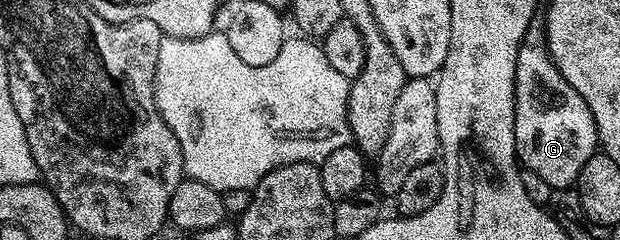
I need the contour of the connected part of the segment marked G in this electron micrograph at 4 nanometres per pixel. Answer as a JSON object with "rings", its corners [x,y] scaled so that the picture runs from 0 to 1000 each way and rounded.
{"rings":[[[847,171],[832,258],[832,483],[829,571],[837,675],[894,788],[916,788],[939,721],[939,688],[963,642],[965,583],[958,488],[945,421],[906,321],[876,175]]]}

